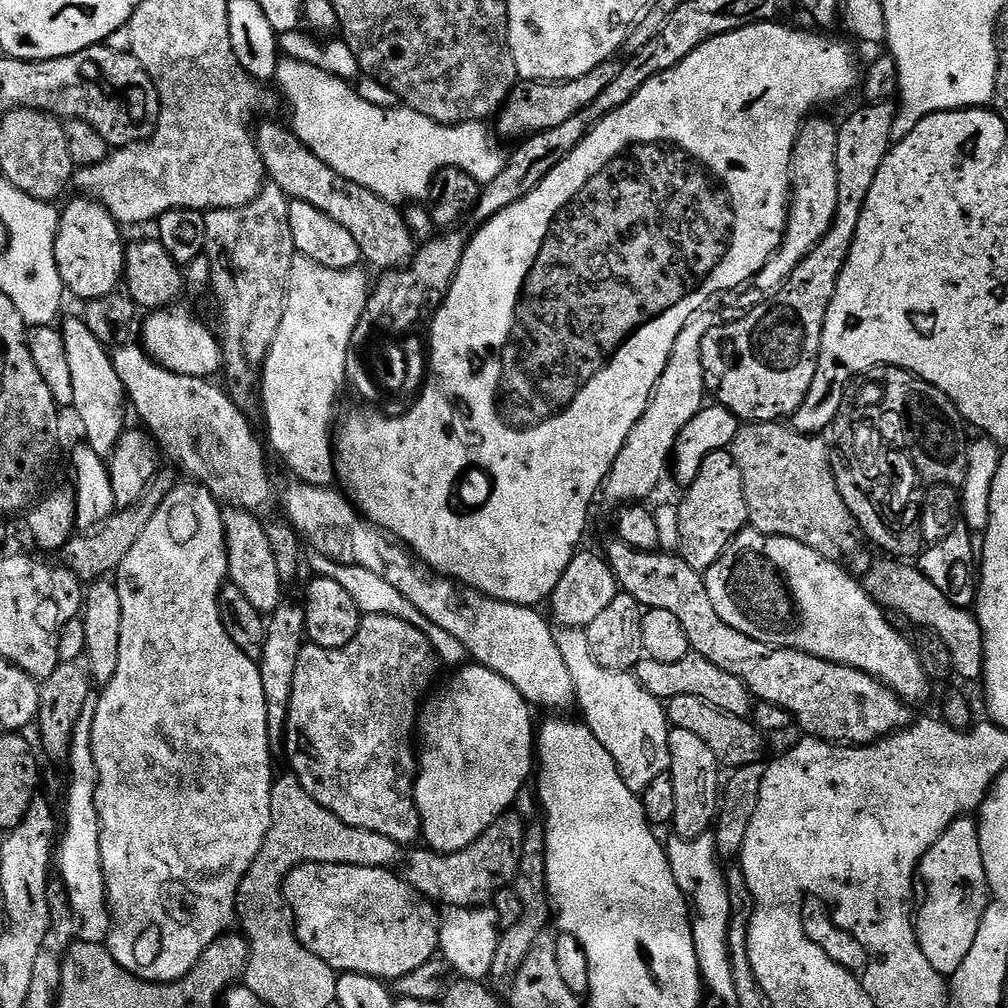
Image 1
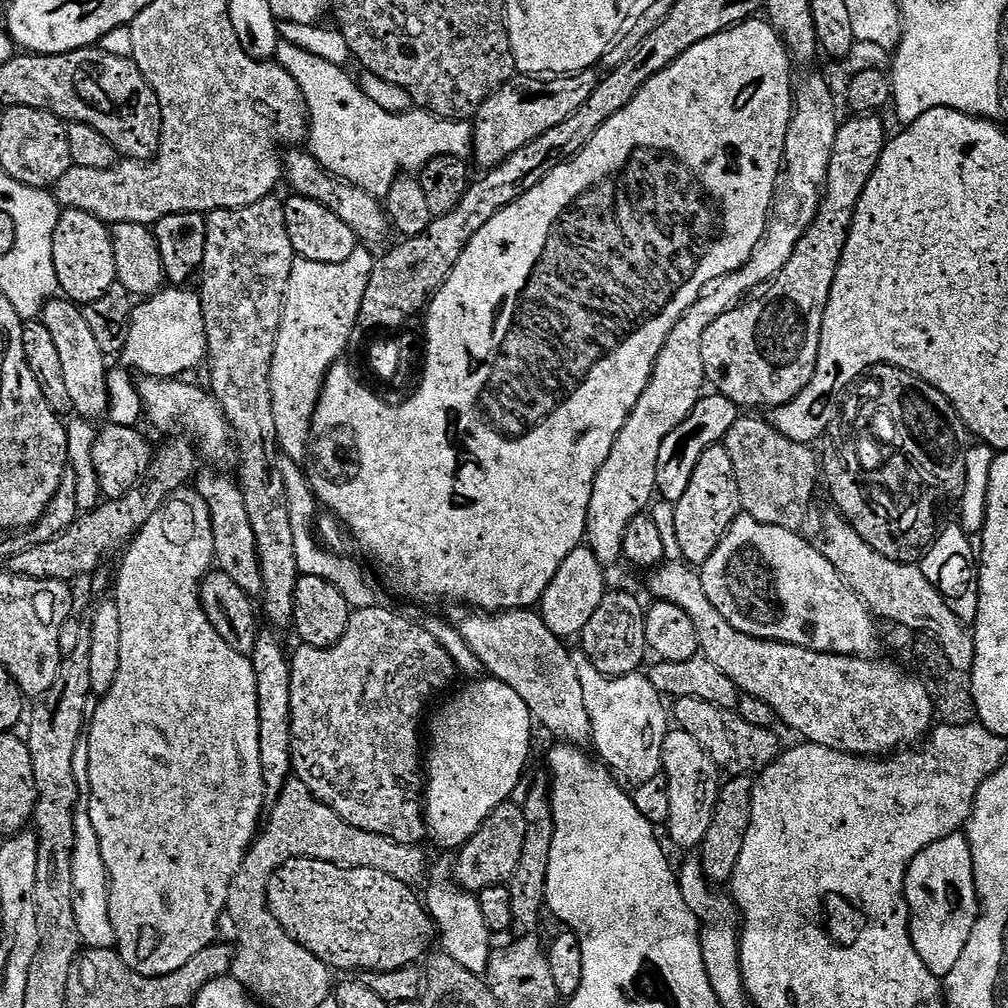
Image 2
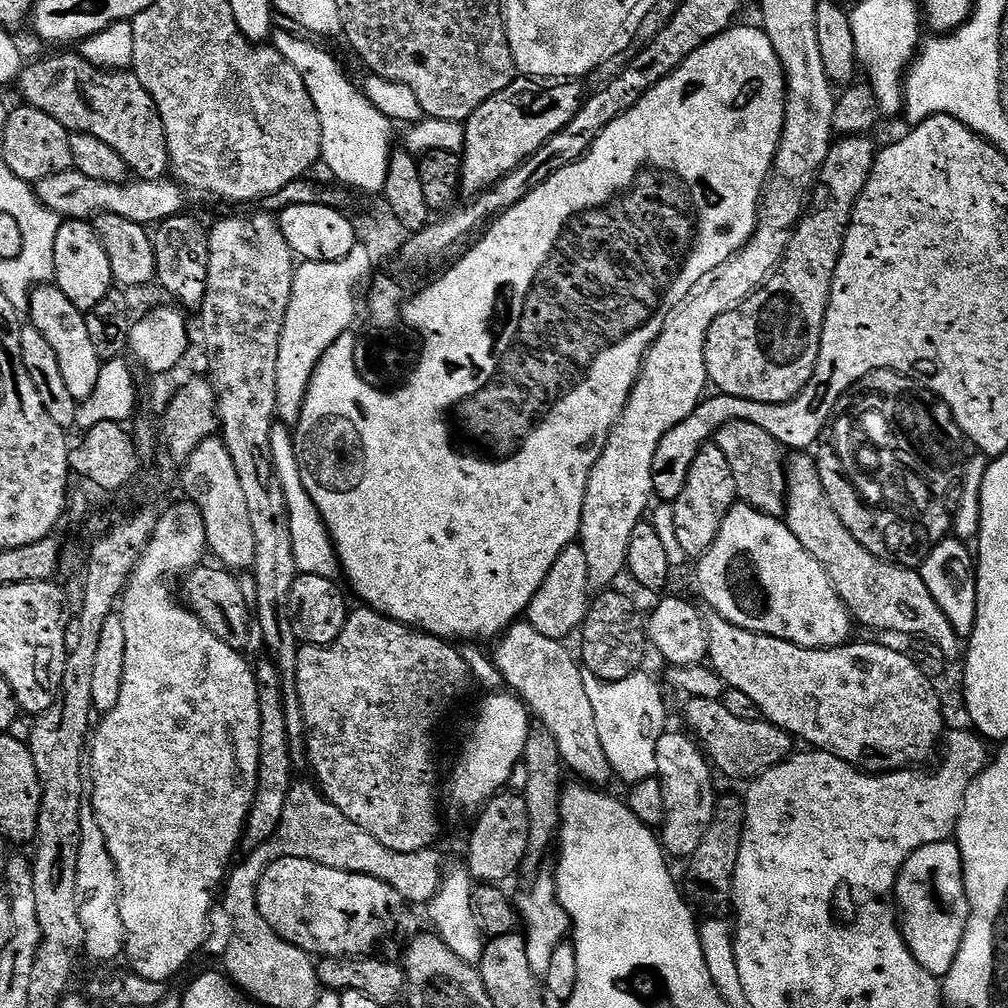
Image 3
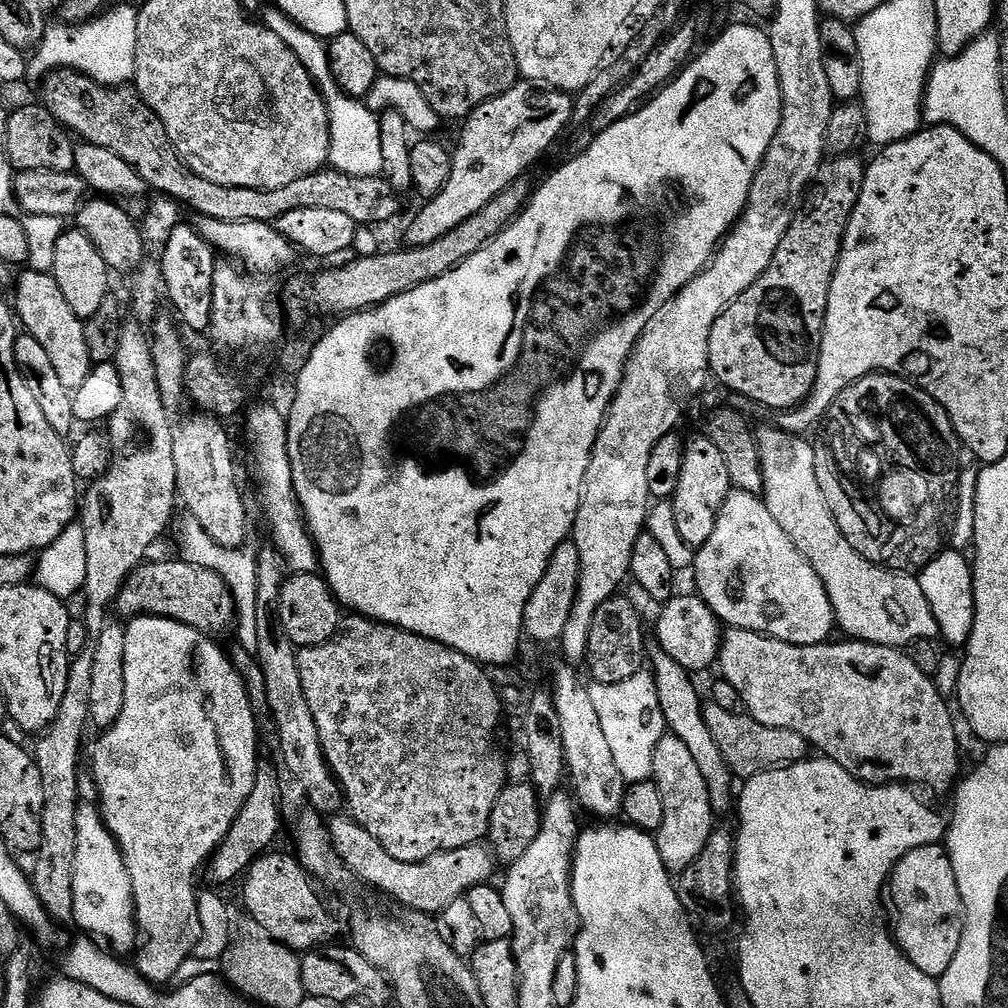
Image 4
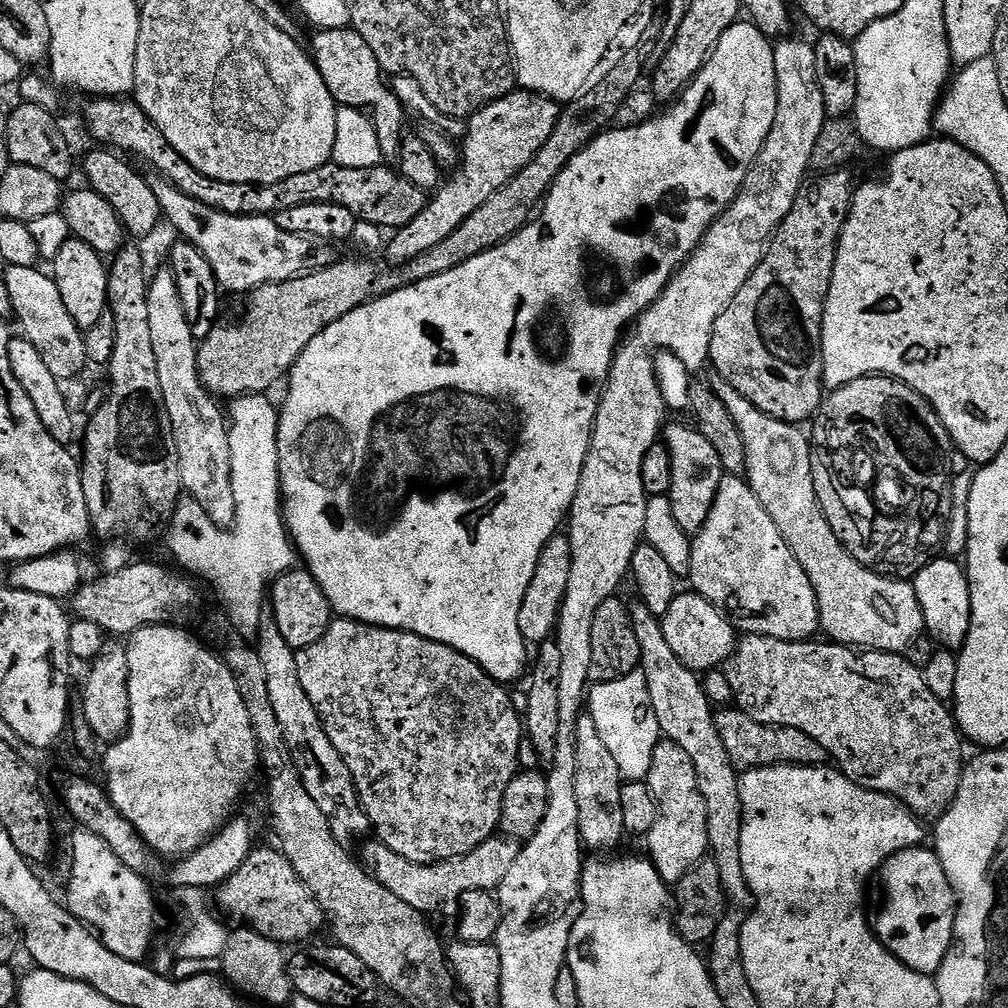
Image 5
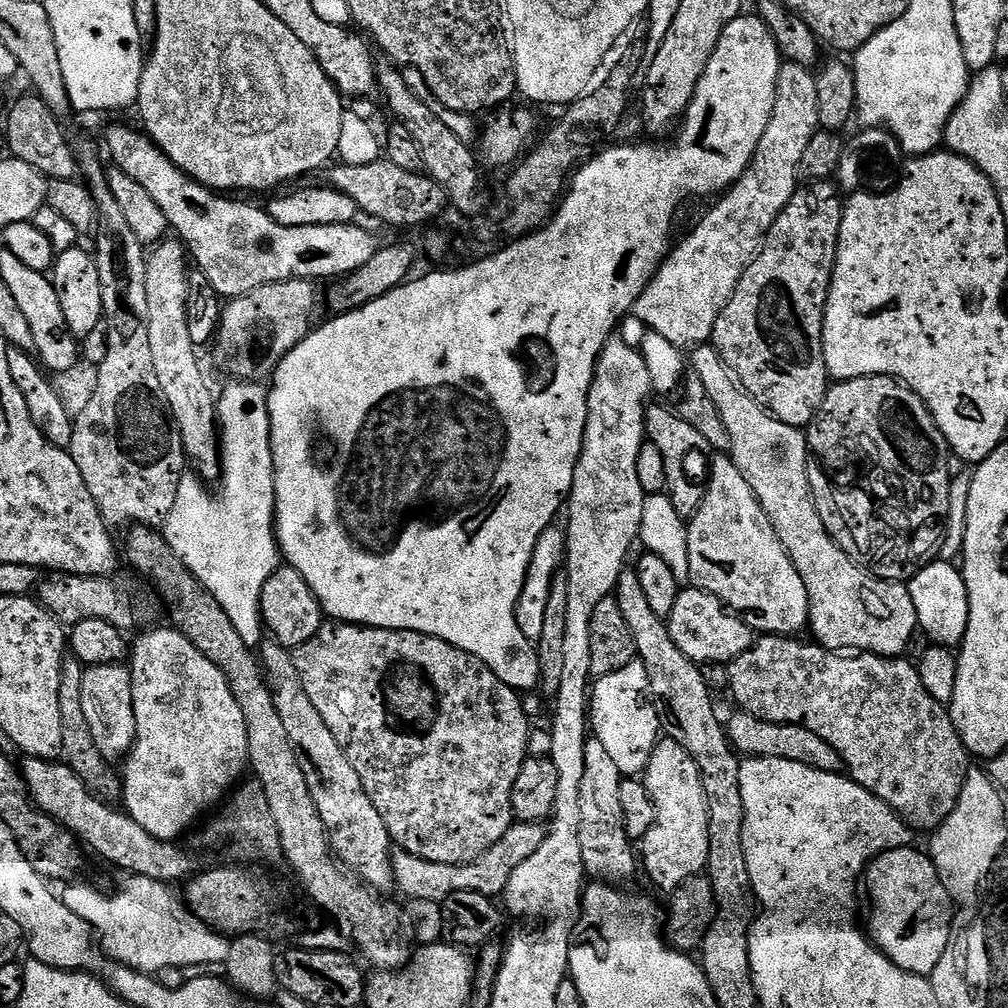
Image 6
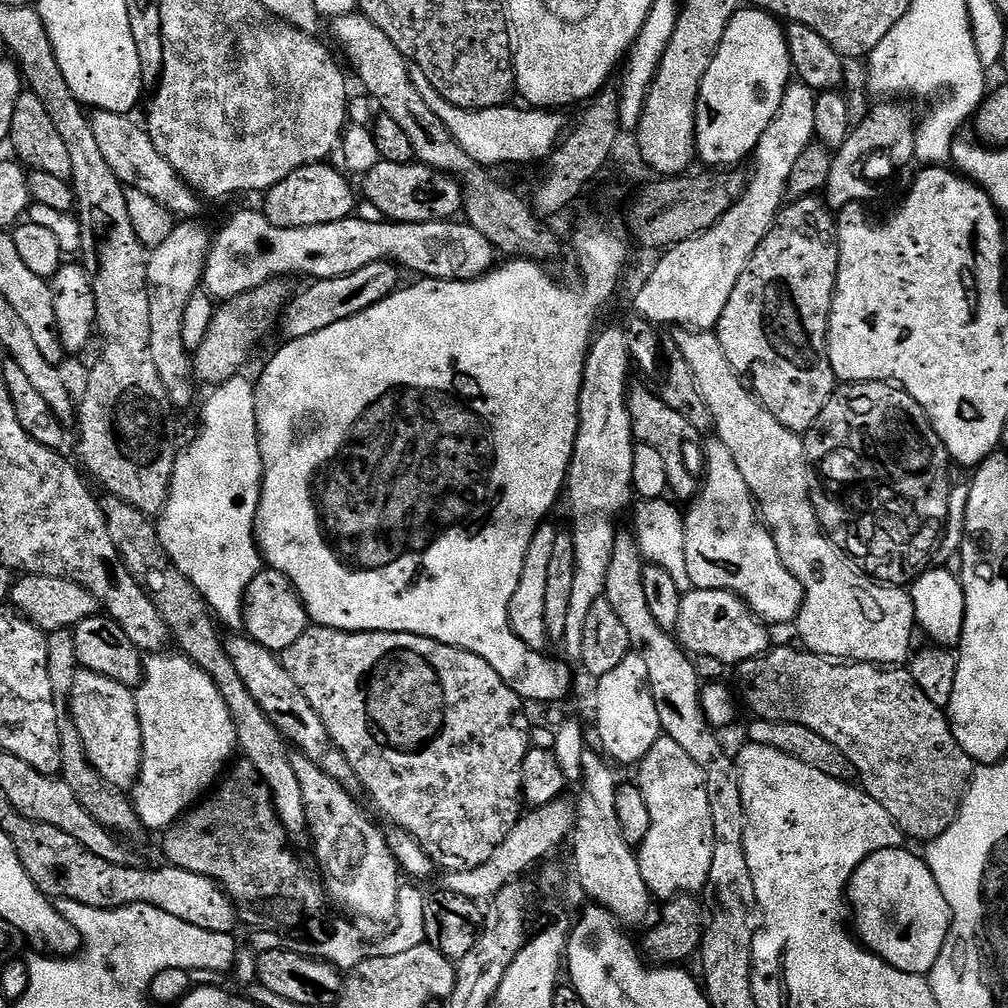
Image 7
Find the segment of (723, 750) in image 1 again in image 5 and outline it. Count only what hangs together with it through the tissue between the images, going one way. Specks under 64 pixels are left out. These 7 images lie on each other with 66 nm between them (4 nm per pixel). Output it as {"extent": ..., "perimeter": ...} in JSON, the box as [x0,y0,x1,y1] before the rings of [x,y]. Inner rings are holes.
{"extent":[716,706,830,770],"perimeter":[[[735,706],[721,711],[716,717],[716,725],[718,734],[722,738],[722,746],[726,746],[726,754],[730,754],[732,764],[737,770],[769,768],[775,764],[824,766],[830,760],[826,750],[822,750],[822,746],[818,746],[818,742],[814,742],[814,738],[802,734],[802,730],[779,728],[773,724],[754,722],[754,718],[750,718],[750,714],[741,712]]]}

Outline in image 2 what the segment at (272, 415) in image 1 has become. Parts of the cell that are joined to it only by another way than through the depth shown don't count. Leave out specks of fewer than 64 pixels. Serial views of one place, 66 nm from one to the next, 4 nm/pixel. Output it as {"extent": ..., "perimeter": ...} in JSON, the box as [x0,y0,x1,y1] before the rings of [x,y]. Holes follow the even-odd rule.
{"extent":[272,246,377,461],"perimeter":[[[358,246],[346,262],[310,262],[297,258],[290,270],[290,286],[286,290],[286,306],[282,314],[282,326],[278,330],[278,342],[272,359],[272,401],[274,402],[274,426],[278,430],[281,453],[287,459],[303,461],[309,455],[312,438],[312,419],[324,389],[324,379],[329,370],[348,352],[348,340],[357,328],[356,319],[362,306],[362,294],[366,294],[366,282],[370,282],[370,270],[377,262],[369,249]]]}

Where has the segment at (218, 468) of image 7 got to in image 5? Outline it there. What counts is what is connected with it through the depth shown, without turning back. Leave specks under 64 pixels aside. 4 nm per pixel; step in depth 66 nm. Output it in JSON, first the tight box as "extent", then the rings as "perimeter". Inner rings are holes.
{"extent":[166,394,298,642],"perimeter":[[[264,394],[238,396],[231,401],[232,409],[229,407],[226,412],[236,521],[229,528],[220,528],[196,500],[184,498],[166,529],[168,548],[177,560],[175,563],[185,573],[212,584],[228,611],[227,619],[236,632],[250,642],[255,641],[258,634],[260,610],[265,607],[272,581],[283,572],[291,572],[298,564],[296,546],[284,523],[280,494],[280,413],[277,405],[268,399]]]}

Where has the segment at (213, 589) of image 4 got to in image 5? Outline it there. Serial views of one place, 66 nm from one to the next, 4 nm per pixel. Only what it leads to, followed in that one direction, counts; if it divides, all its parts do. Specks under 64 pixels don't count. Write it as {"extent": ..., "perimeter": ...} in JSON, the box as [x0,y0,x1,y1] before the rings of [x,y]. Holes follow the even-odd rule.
{"extent":[70,562,200,638],"perimeter":[[[133,562],[122,570],[101,575],[101,580],[81,583],[70,597],[71,615],[77,620],[96,623],[112,638],[128,638],[133,632],[159,624],[188,626],[191,620],[200,616],[197,581],[189,578],[183,571],[172,568]]]}

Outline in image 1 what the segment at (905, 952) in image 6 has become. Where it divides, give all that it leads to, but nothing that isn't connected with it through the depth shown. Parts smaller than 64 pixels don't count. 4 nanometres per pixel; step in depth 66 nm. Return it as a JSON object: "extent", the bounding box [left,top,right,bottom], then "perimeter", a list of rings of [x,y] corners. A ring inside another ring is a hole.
{"extent":[914,818,990,978],"perimeter":[[[972,818],[955,820],[942,838],[930,846],[918,869],[922,888],[924,884],[924,901],[921,904],[919,901],[914,916],[918,946],[922,946],[922,954],[926,954],[930,966],[945,978],[951,978],[958,966],[966,962],[966,954],[970,954],[974,938],[978,938],[978,926],[982,926],[990,899],[980,849],[980,830],[975,819],[968,819]]]}

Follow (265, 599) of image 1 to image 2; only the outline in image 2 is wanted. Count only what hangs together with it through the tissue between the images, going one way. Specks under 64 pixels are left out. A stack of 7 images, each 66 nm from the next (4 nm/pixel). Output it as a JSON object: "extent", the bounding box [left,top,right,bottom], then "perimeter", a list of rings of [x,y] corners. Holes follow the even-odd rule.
{"extent":[194,471,264,598],"perimeter":[[[201,471],[195,477],[194,487],[198,494],[210,506],[210,518],[214,526],[214,548],[216,550],[216,564],[219,571],[230,574],[246,594],[256,598],[264,591],[264,578],[262,566],[258,556],[258,546],[254,534],[254,526],[250,524],[250,518],[246,514],[246,502],[244,491],[235,479],[228,476],[219,476],[216,472]]]}

